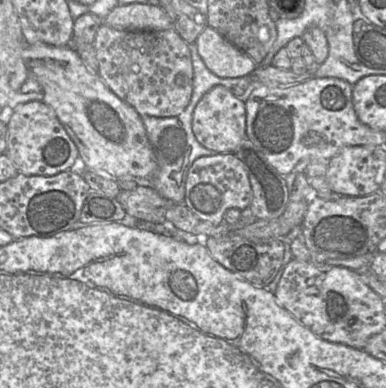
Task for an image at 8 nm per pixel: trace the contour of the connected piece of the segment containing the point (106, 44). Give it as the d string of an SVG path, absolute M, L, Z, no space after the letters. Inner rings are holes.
M102 23L93 43L98 75L141 116L173 117L188 106L193 91L193 64L188 43L174 28L162 31L120 30Z

